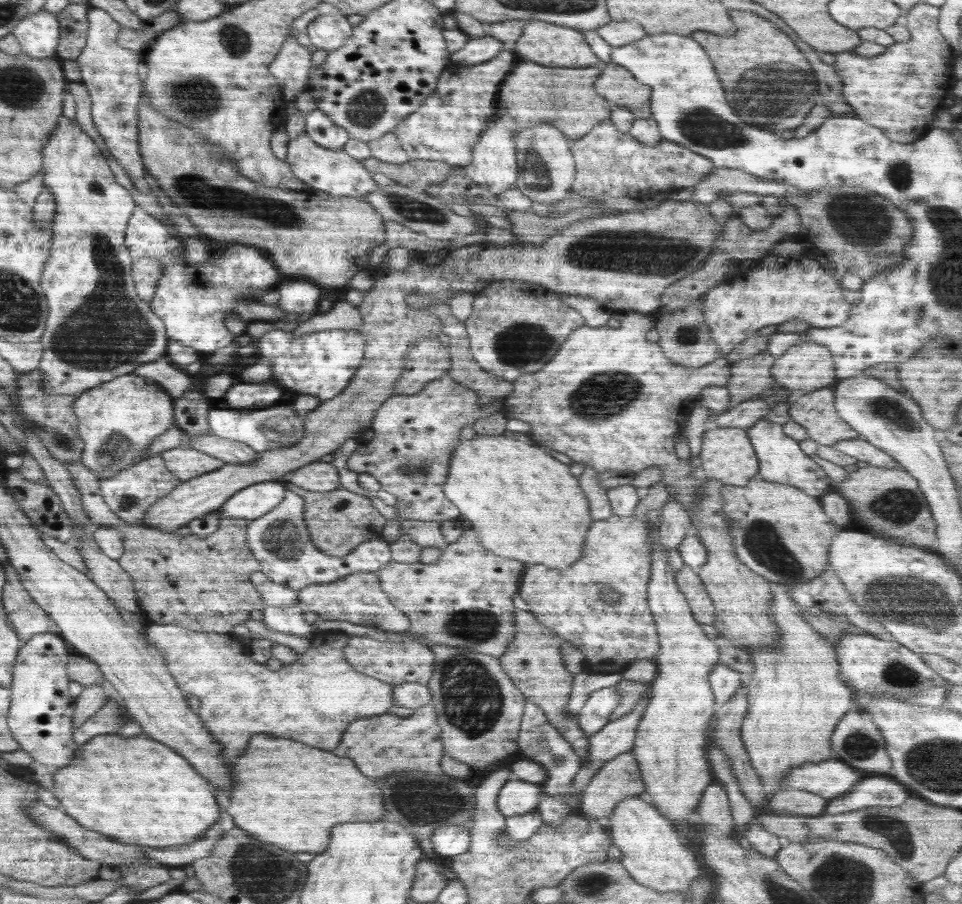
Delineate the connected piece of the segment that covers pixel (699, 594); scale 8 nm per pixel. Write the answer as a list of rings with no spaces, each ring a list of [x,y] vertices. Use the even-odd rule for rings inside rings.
[[[684,565],[675,574],[675,579],[679,591],[686,597],[694,618],[701,625],[712,625],[715,621],[715,606],[697,570]]]

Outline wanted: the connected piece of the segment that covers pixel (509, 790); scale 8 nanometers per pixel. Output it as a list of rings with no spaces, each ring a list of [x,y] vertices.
[[[511,778],[500,789],[496,802],[498,812],[506,820],[510,816],[537,811],[544,796],[545,792],[540,784]]]

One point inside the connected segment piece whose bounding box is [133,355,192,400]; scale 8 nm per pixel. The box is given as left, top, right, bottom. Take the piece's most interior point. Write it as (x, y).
(176, 381)

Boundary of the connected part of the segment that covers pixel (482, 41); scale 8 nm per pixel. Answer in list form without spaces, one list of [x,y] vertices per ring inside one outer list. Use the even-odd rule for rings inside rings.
[[[470,36],[460,50],[451,53],[449,60],[452,64],[472,67],[486,63],[486,60],[490,60],[490,58],[494,59],[494,56],[498,56],[499,52],[506,50],[504,46],[510,46],[510,44],[504,44],[504,42],[496,40],[493,36]]]

